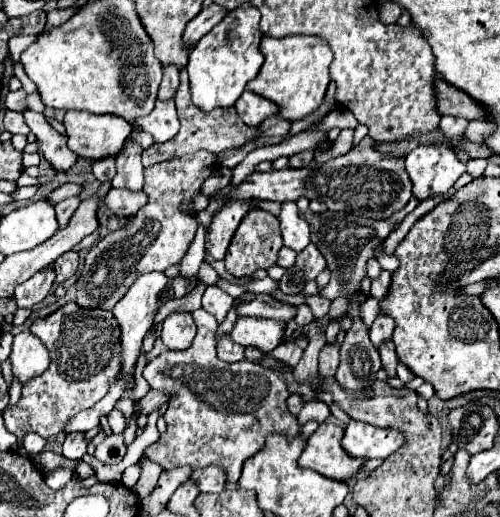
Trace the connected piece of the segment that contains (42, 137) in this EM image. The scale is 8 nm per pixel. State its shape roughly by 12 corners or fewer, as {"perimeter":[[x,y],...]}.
{"perimeter":[[30,108],[24,120],[42,156],[58,170],[68,170],[76,154],[66,146],[44,114]]}

